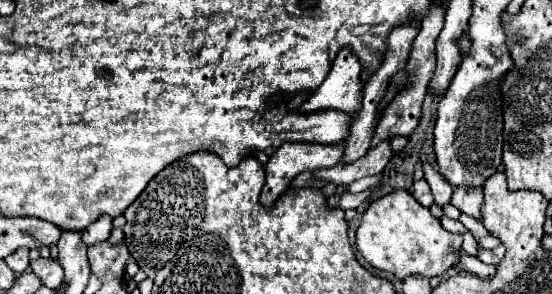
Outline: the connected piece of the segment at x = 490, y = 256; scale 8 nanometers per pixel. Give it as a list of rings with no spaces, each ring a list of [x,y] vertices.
[[[498,245],[494,251],[486,251],[486,249],[482,249],[482,247],[478,247],[478,255],[476,255],[480,261],[484,261],[484,263],[490,263],[490,265],[498,265],[500,263],[500,259],[504,257],[504,247],[502,245]]]

